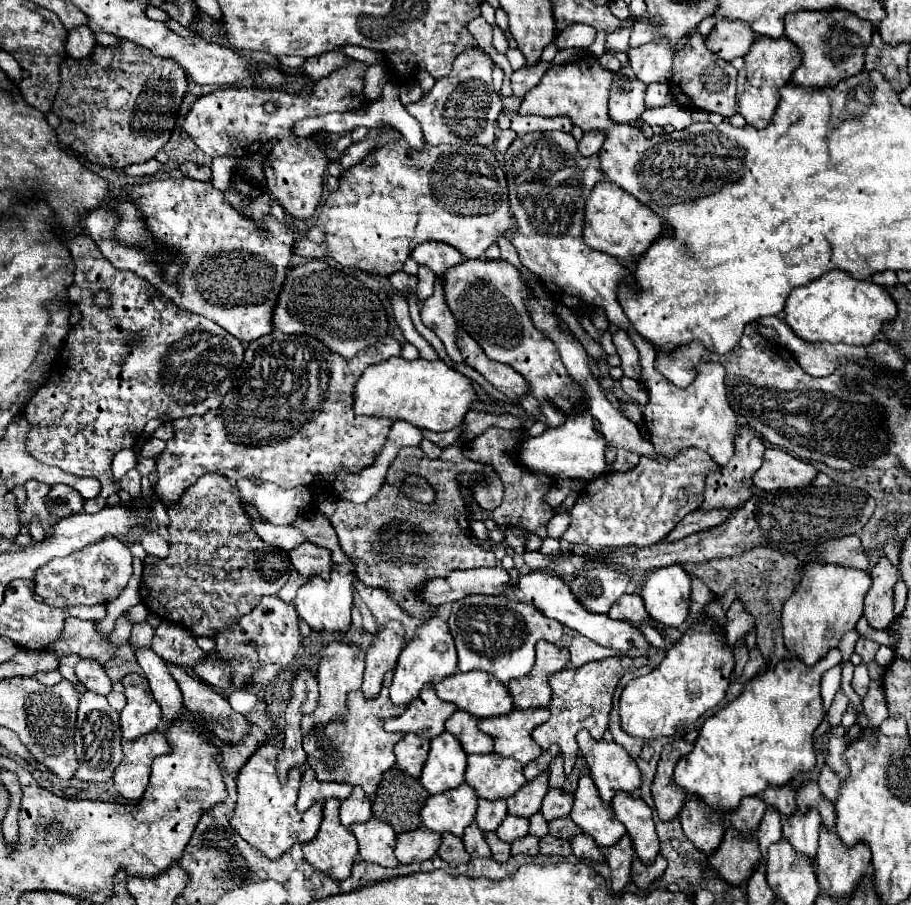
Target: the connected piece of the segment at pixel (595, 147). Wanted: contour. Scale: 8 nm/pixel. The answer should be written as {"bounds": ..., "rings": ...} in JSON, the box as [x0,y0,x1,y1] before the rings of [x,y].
{"bounds":[577,131,605,157],"rings":[[[587,131],[587,133],[583,135],[583,139],[579,141],[577,149],[579,149],[579,153],[581,153],[583,157],[591,157],[591,155],[599,153],[603,141],[605,141],[605,135],[603,135],[601,131]]]}

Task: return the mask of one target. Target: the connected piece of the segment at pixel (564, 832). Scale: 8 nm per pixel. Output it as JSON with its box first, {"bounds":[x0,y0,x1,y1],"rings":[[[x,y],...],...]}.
{"bounds":[549,817,581,841],"rings":[[[569,817],[555,819],[553,823],[549,823],[549,835],[551,835],[551,837],[571,841],[571,839],[573,839],[575,835],[579,835],[579,833],[581,833],[581,829],[579,829]]]}

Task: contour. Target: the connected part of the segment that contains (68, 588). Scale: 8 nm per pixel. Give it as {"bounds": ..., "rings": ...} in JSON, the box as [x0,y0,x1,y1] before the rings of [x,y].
{"bounds":[35,537,133,607],"rings":[[[105,537],[99,543],[87,545],[81,551],[75,551],[67,557],[53,559],[35,571],[35,591],[51,607],[69,607],[69,605],[97,605],[109,603],[119,597],[127,587],[133,575],[133,555],[129,547],[117,537]]]}

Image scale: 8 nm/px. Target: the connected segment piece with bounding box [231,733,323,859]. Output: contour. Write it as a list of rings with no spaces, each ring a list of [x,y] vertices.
[[[277,733],[275,739],[267,741],[249,761],[247,767],[239,771],[237,777],[237,805],[231,817],[231,827],[237,831],[251,847],[267,855],[269,859],[279,859],[285,851],[289,851],[295,843],[307,843],[315,839],[319,825],[321,825],[321,811],[323,805],[315,803],[309,811],[299,813],[295,809],[297,793],[299,793],[299,781],[301,781],[301,771],[293,769],[289,771],[289,781],[285,785],[279,783],[277,771],[275,771],[275,761],[281,751],[281,735]]]

